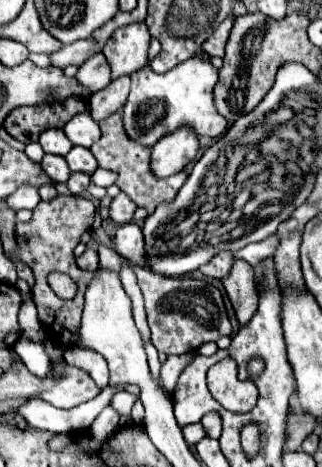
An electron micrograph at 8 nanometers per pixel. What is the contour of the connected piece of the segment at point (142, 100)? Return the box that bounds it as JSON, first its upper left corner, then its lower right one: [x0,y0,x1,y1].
[122,58,228,146]

